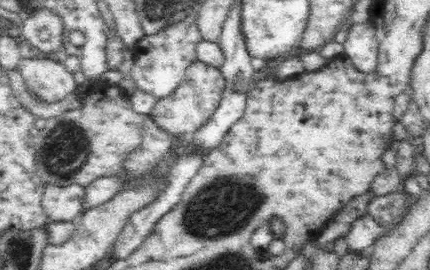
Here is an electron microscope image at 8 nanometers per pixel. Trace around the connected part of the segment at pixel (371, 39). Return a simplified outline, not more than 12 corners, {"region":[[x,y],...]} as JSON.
{"region":[[372,22],[354,24],[343,56],[360,73],[379,64]]}

